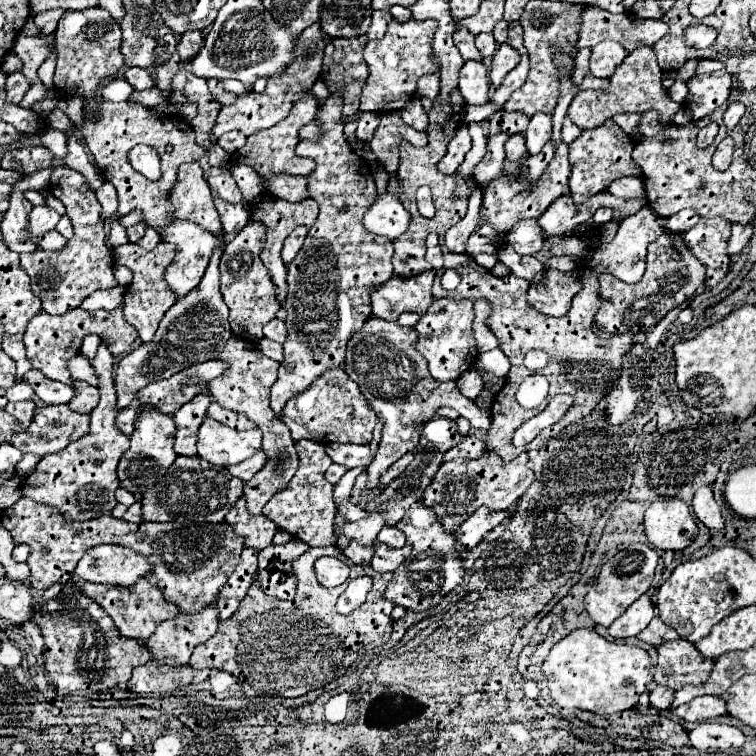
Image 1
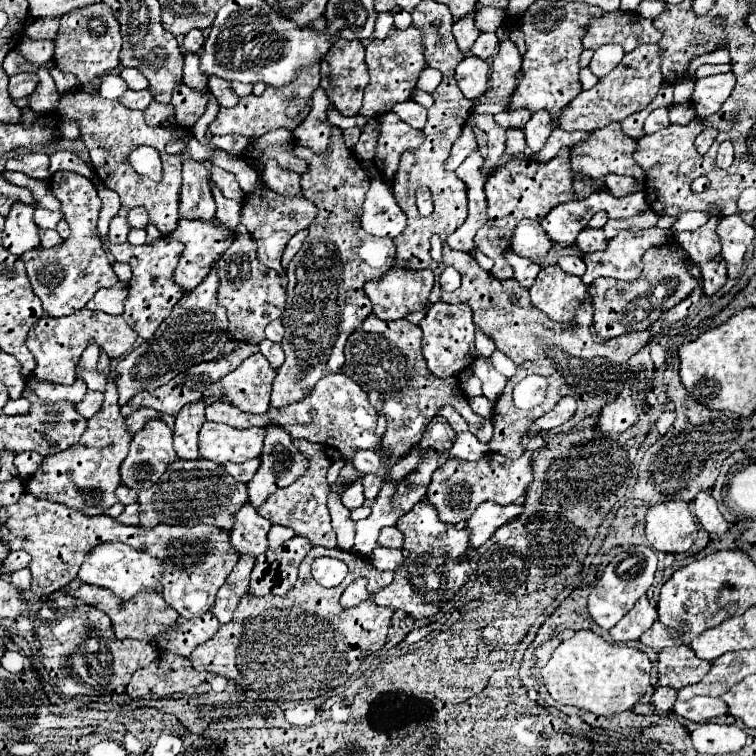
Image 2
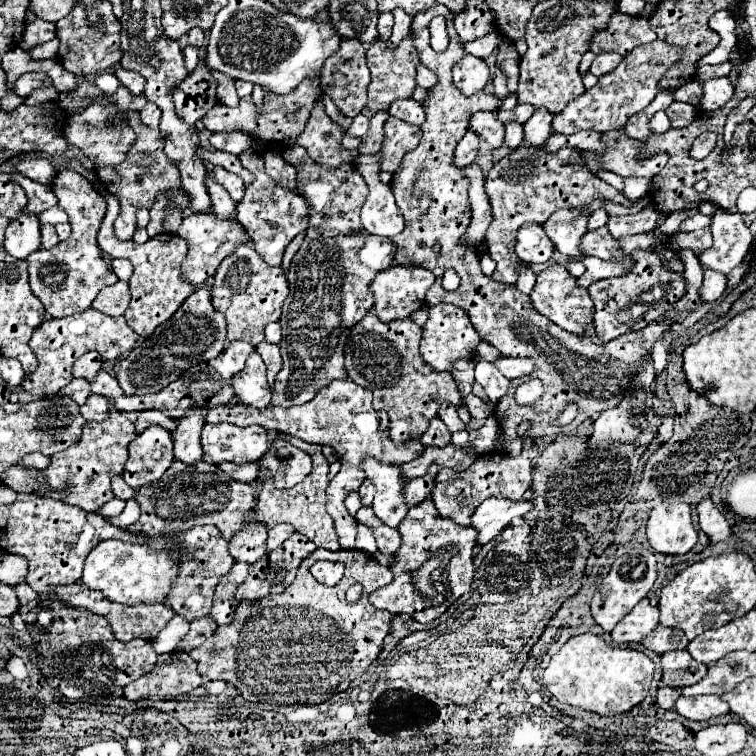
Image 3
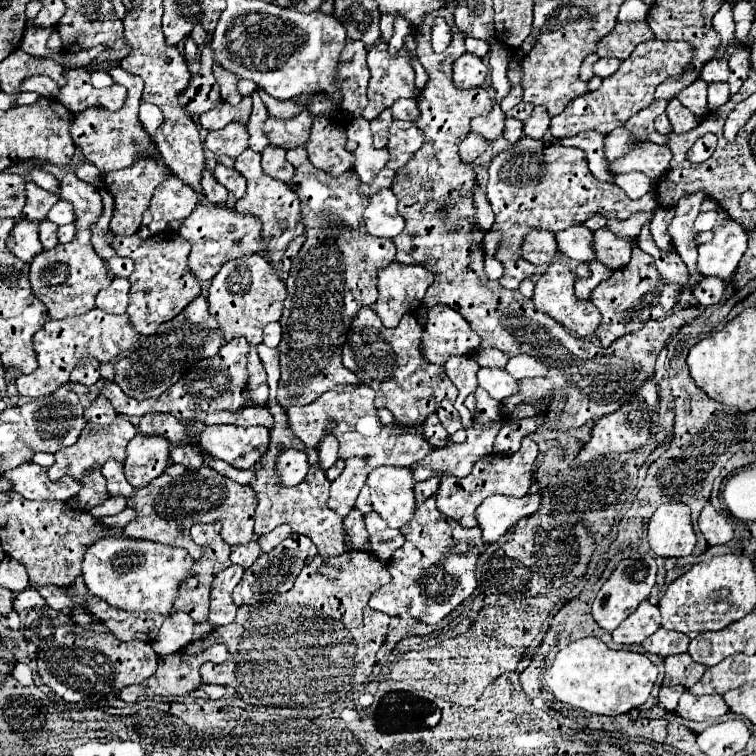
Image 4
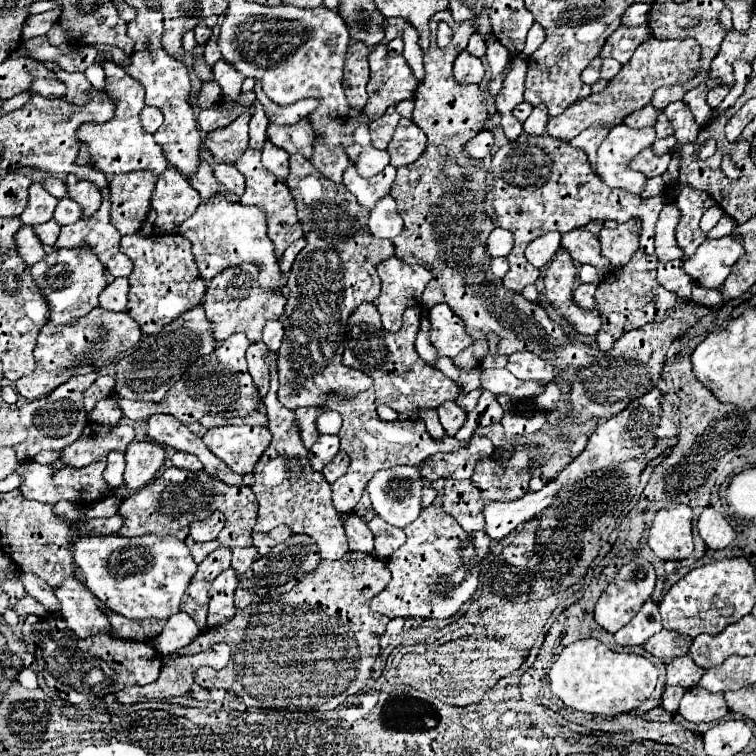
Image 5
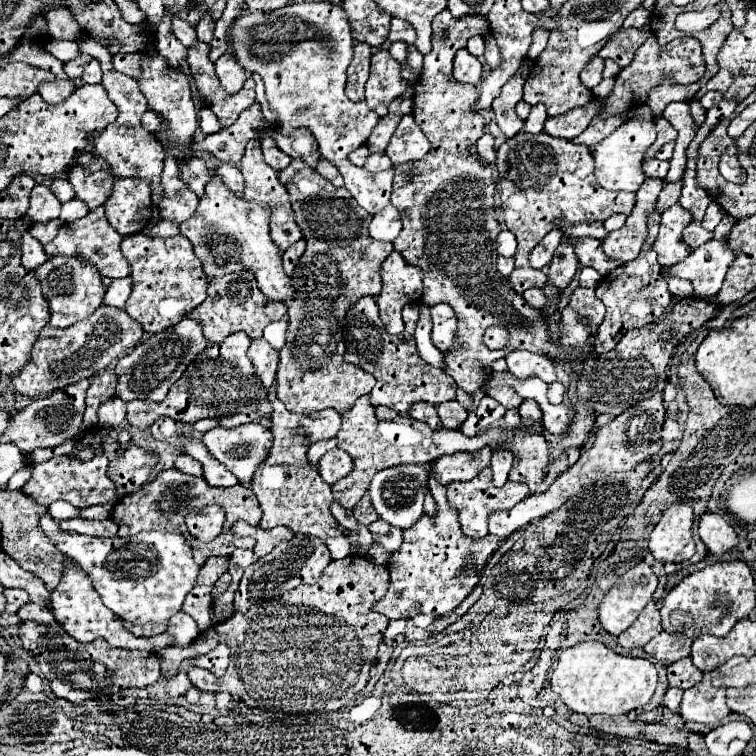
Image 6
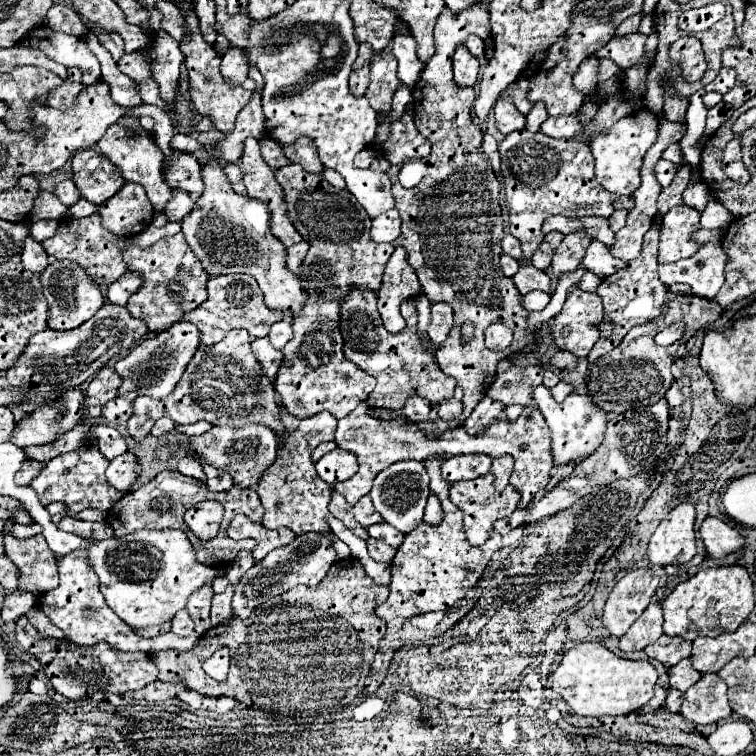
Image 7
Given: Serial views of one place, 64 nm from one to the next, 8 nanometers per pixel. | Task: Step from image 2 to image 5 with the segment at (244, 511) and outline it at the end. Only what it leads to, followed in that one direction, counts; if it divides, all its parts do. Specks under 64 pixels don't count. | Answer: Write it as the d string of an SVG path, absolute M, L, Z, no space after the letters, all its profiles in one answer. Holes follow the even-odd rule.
M254 546L248 548L234 548L232 550L232 568L242 574L254 560L258 558L258 550Z

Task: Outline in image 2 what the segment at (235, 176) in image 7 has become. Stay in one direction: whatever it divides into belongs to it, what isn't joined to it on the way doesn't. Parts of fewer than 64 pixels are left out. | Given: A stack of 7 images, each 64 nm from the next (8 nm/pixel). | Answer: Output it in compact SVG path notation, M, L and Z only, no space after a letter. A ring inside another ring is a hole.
M212 166L210 180L212 180L214 186L218 186L222 190L222 194L226 198L230 198L230 200L242 200L244 198L244 192L240 190L240 186L238 186L232 172L226 172L226 170L218 168L218 166Z

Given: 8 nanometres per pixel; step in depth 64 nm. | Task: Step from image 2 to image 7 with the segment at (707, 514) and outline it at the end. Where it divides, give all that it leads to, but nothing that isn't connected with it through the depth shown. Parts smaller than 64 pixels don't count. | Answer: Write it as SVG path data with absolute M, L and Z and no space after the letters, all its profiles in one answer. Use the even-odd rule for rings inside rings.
M708 516L700 526L700 536L704 540L706 552L710 558L722 558L730 552L736 552L744 546L744 538L738 530L726 524L720 518Z

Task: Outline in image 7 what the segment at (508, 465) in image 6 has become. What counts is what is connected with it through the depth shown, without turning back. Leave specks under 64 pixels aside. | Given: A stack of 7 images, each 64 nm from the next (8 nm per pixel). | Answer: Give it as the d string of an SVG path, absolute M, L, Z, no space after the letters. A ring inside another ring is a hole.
M510 454L498 456L492 460L492 474L494 474L494 488L504 490L508 486L508 478L514 468L514 458Z

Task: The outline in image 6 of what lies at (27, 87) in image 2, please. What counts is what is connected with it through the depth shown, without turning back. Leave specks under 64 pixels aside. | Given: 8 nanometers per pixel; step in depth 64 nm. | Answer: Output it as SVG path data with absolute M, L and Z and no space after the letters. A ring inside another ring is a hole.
M52 80L52 82L42 82L38 86L38 94L50 104L66 100L72 92L74 92L74 84L70 80Z

